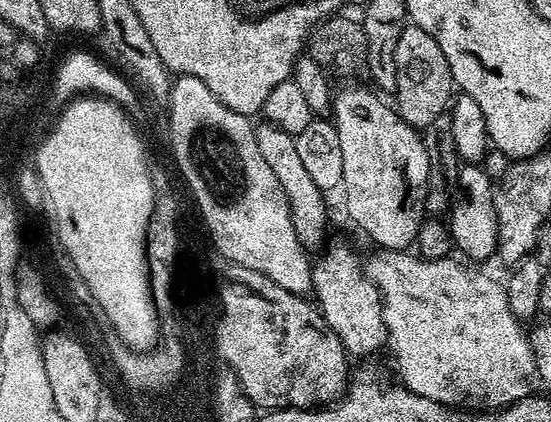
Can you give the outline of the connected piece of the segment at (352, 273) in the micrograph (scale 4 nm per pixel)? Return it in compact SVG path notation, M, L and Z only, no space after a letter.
M345 241L330 244L326 245L325 251L318 257L320 260L316 259L311 269L314 299L323 313L324 322L331 327L333 334L337 334L348 353L352 357L371 356L382 344L384 347L388 343L379 287L371 280L361 256L359 260L358 254Z

